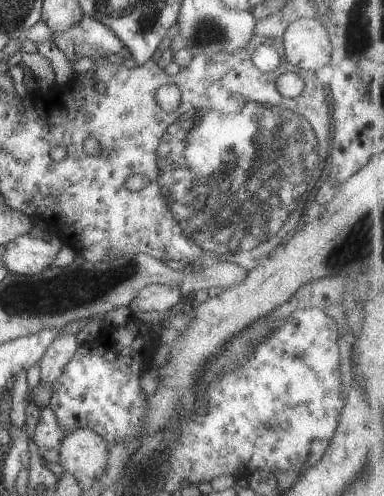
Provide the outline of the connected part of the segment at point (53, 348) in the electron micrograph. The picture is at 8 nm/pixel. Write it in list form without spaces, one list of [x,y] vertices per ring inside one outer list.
[[[60,333],[56,335],[39,358],[39,380],[50,384],[51,387],[51,384],[55,382],[57,376],[62,372],[64,365],[74,354],[77,346],[73,334]]]

